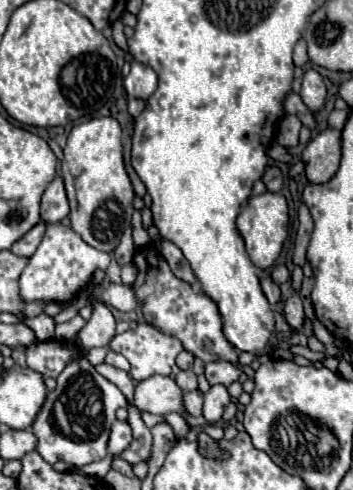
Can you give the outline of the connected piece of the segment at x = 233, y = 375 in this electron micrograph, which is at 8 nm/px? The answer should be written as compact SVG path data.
M225 360L205 364L205 378L209 380L209 384L229 386L231 382L235 382L239 378L239 374L241 374L239 366L231 364L231 362L225 362Z

